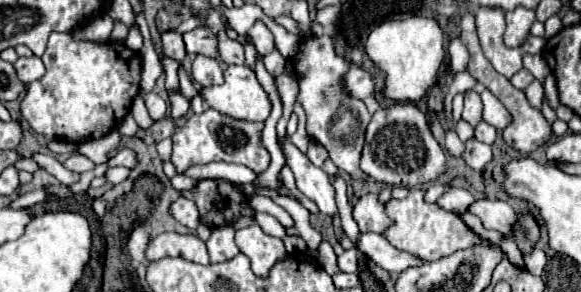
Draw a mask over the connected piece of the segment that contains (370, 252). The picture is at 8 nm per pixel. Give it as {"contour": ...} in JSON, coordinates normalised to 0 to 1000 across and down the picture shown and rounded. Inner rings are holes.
{"contour":[[[628,795],[618,801],[614,822],[614,856],[625,863],[632,884],[639,884],[649,911],[663,918],[673,938],[687,938],[704,911],[721,911],[728,904],[725,884],[704,870],[704,863],[690,863],[680,842],[673,842],[656,801],[642,801],[642,795]]]}

